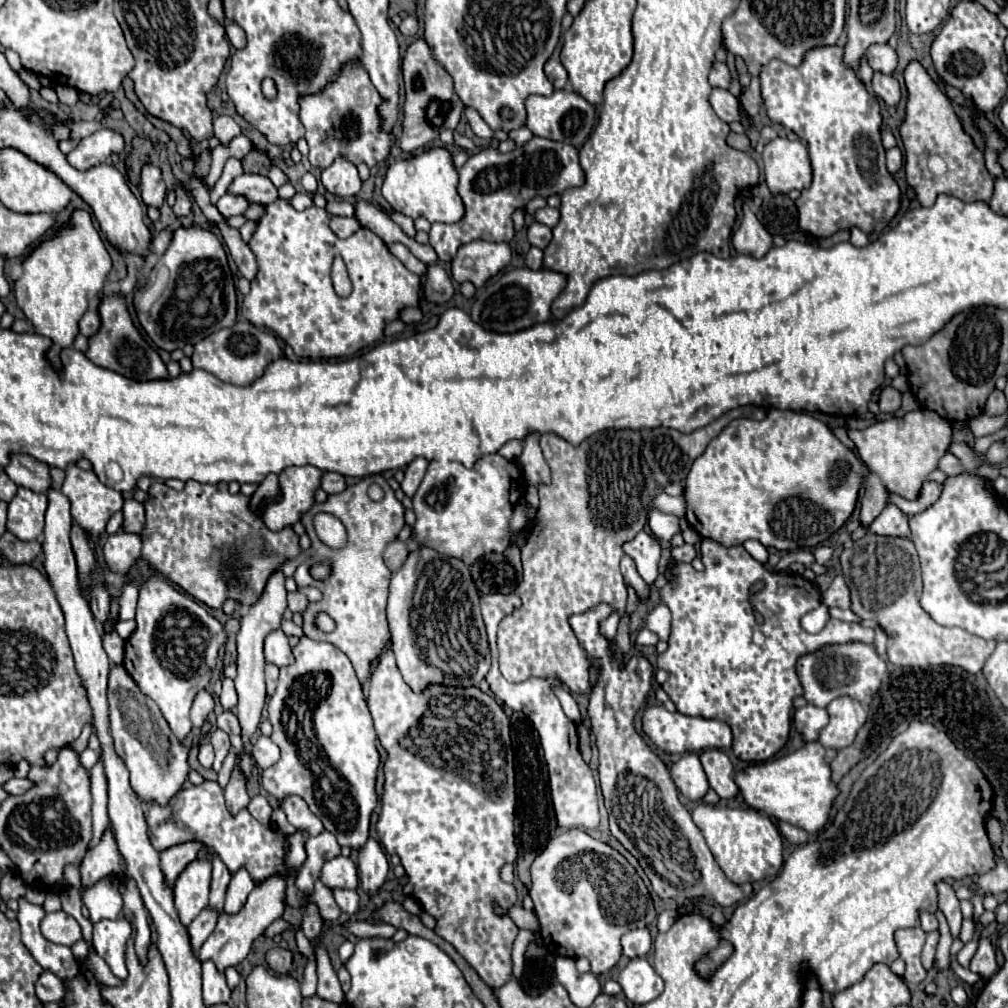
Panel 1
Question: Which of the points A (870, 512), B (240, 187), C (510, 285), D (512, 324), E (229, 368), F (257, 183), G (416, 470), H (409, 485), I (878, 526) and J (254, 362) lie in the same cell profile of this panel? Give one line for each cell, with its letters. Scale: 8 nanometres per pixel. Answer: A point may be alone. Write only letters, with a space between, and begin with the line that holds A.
A
B F
C D
E J
G H
I

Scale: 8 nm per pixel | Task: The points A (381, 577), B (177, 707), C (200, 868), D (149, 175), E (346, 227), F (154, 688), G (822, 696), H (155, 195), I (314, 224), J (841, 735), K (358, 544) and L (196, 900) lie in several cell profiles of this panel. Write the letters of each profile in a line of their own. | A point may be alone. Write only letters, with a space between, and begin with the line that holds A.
A K
B F
C L
D H
E
G
I
J

